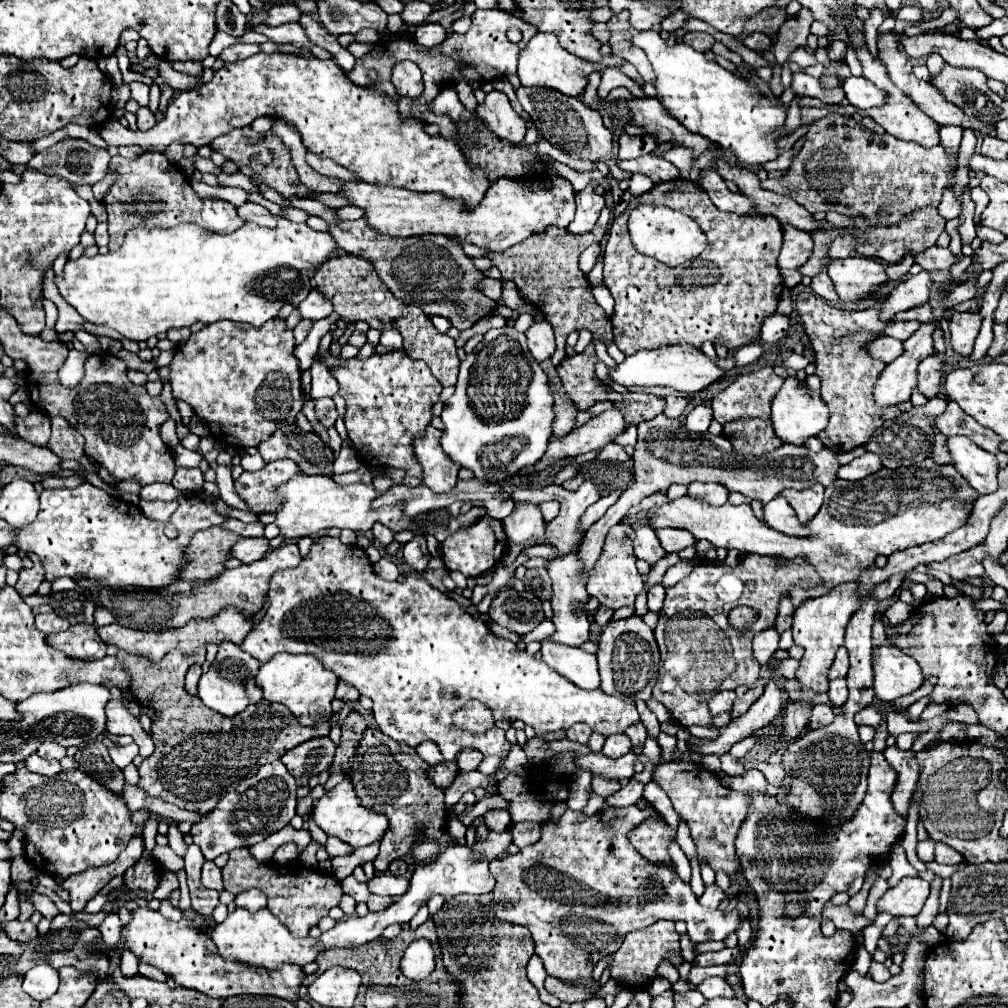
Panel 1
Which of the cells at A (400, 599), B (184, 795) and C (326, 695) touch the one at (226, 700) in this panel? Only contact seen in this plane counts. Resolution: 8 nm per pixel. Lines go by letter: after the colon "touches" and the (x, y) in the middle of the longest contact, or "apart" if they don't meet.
A: touches (249, 654)
B: touches (221, 713)
C: touches (257, 683)

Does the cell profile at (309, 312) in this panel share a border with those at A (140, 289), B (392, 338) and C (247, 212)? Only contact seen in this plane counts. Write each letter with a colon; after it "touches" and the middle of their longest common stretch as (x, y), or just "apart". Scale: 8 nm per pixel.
A: touches (305, 296)
B: apart
C: apart

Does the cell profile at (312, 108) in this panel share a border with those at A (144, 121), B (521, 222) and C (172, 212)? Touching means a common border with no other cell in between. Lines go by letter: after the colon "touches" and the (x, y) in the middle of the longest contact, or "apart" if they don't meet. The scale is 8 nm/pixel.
A: touches (148, 129)
B: touches (415, 191)
C: touches (154, 151)

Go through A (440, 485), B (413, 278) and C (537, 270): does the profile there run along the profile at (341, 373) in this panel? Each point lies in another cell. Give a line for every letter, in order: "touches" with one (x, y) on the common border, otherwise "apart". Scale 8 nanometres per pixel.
A: touches (415, 454)
B: apart
C: apart

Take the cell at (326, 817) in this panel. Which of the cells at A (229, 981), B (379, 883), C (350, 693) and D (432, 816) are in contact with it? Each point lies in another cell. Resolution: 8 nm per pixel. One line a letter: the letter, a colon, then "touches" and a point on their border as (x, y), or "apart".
A: apart
B: apart
C: apart
D: touches (371, 809)

